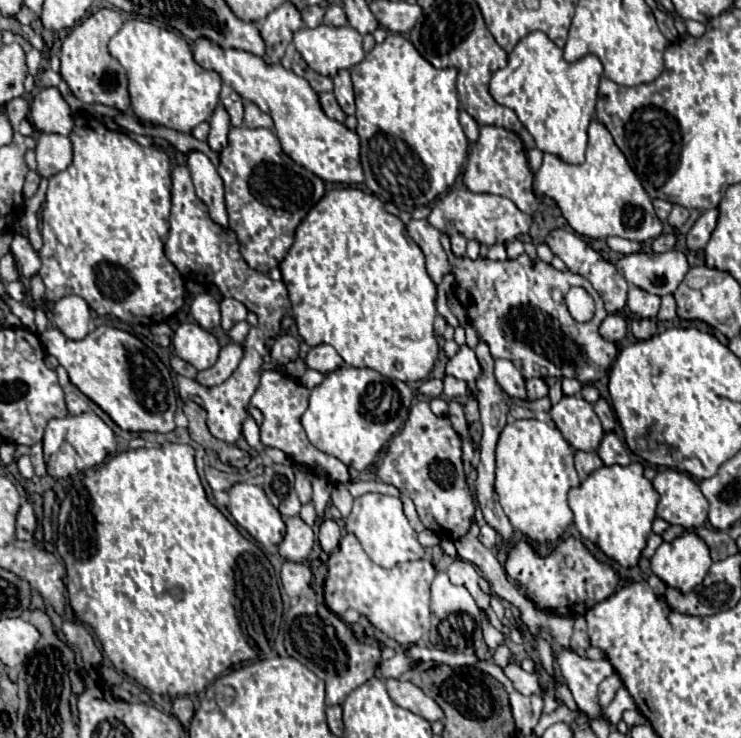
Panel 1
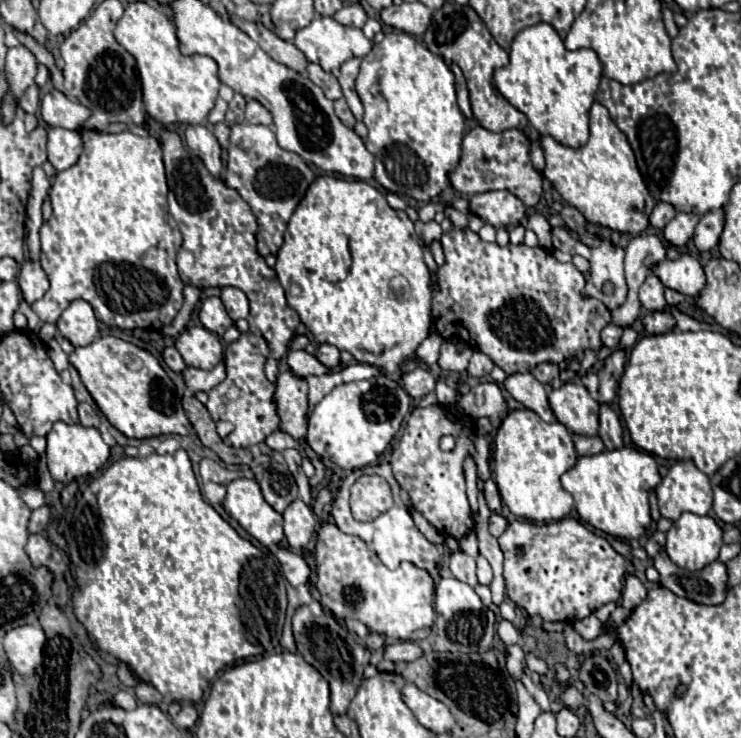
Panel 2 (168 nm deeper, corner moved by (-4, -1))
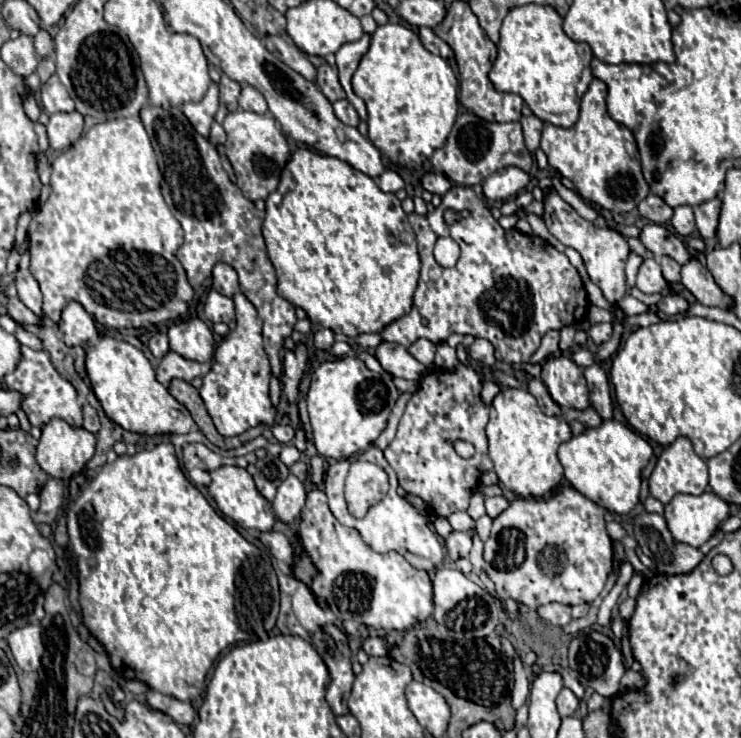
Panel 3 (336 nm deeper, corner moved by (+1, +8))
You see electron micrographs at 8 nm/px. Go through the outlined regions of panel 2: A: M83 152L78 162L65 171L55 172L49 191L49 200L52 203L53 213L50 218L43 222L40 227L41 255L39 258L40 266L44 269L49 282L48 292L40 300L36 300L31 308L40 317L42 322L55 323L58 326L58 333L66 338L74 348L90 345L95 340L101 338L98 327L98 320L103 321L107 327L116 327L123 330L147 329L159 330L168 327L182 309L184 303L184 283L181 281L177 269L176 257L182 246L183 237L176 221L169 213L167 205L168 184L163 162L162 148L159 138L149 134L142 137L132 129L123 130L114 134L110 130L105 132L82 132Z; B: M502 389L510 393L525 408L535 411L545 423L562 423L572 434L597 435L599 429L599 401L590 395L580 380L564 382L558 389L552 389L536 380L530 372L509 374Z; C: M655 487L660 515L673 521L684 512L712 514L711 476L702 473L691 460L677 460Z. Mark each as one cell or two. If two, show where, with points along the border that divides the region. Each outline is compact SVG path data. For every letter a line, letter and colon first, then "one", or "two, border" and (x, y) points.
A: two, border (97, 320), (90, 305), (85, 300), (77, 298), (60, 314), (56, 320), (57, 323)
B: two, border (548, 388), (546, 396), (557, 421)
C: one

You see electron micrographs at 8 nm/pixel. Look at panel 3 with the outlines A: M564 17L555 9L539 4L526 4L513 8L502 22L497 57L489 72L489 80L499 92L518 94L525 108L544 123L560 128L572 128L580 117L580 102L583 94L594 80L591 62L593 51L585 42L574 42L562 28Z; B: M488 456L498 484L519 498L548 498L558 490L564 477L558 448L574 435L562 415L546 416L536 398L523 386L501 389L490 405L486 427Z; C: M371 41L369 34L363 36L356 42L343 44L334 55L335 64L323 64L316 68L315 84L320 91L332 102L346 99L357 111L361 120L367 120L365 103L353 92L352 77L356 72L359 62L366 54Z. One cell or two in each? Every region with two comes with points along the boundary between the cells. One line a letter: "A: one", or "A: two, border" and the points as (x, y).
A: one
B: one
C: two, border (335, 64), (338, 81), (346, 98)

